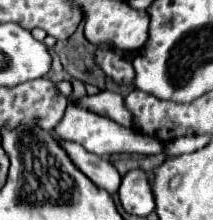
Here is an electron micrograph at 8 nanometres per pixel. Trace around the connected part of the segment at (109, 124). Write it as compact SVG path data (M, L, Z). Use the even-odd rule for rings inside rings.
M61 81L57 83L56 86L69 100L67 112L65 112L65 120L61 120L61 124L55 128L55 134L57 134L59 138L69 140L69 142L77 142L77 144L81 144L85 150L89 150L89 152L93 152L93 154L97 154L97 156L109 156L109 154L116 153L154 155L164 150L163 143L156 138L135 133L133 130L129 130L129 128L119 126L119 124L113 122L111 118L99 116L99 114L95 114L95 112L89 112L87 108L77 106L70 98L72 84L69 81Z

